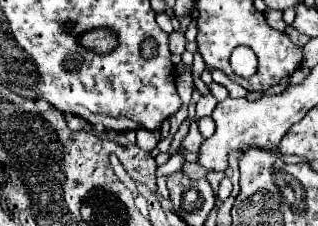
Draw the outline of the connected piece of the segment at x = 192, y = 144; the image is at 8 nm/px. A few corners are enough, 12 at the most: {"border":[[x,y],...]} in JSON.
{"border":[[196,122],[178,150],[198,152],[204,138]]}

